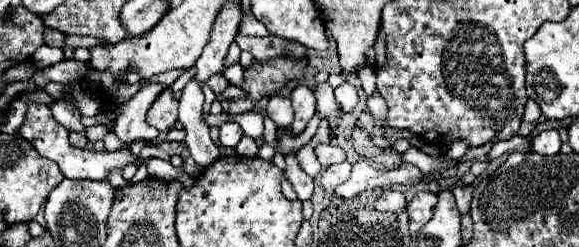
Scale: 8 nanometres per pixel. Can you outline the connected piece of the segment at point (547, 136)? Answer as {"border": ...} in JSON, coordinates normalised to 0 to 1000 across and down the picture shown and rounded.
{"border":[[[955,522],[955,530],[934,530],[927,555],[921,555],[917,595],[921,595],[924,619],[959,628],[959,619],[965,619],[965,595],[969,595],[965,538],[962,538],[959,522]]]}

